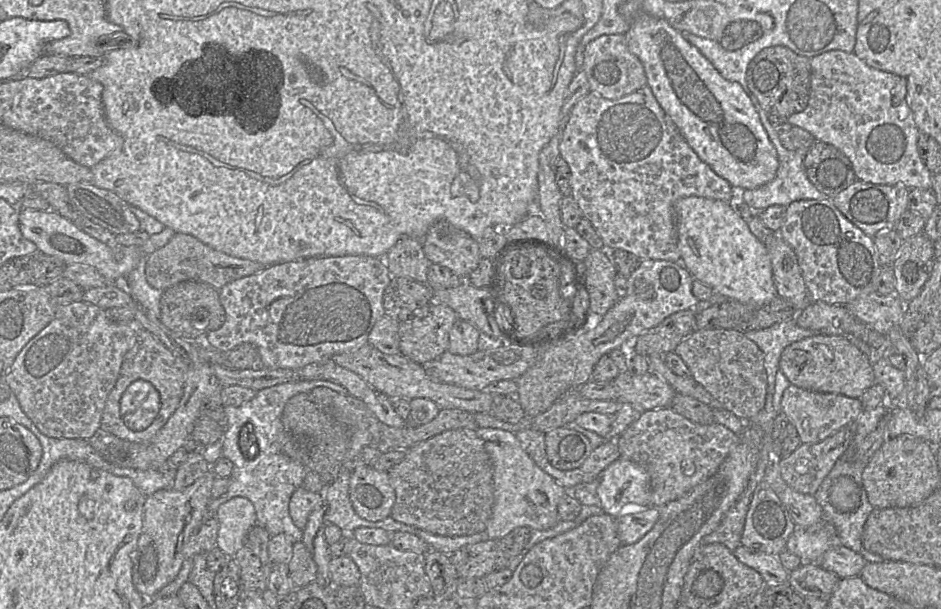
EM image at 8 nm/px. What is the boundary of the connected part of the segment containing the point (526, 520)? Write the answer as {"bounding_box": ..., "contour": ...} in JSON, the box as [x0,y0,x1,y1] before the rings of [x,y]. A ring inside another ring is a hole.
{"bounding_box":[476,429,566,540],"contour":[[[501,429],[476,431],[484,442],[493,466],[494,506],[486,532],[490,539],[500,540],[519,527],[547,530],[559,521],[558,504],[566,489],[544,472],[523,449],[516,434]]]}

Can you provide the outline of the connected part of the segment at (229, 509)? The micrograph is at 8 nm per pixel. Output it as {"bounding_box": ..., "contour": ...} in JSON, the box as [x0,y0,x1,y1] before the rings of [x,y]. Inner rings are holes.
{"bounding_box":[215,497,256,557],"contour":[[[234,497],[218,507],[215,517],[219,522],[216,547],[225,554],[233,557],[243,546],[244,540],[250,529],[256,525],[256,512],[254,506],[247,498]]]}

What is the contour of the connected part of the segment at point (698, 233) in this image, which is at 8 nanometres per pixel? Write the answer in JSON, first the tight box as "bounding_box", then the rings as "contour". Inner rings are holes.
{"bounding_box":[675,196,777,307],"contour":[[[690,196],[676,202],[675,214],[680,262],[694,279],[708,285],[714,293],[758,307],[777,297],[766,247],[751,233],[733,204]]]}

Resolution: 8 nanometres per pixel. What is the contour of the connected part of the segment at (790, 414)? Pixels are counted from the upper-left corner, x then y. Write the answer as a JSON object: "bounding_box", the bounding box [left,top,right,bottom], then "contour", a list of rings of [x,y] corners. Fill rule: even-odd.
{"bounding_box":[780,384,864,443],"contour":[[[790,384],[781,399],[780,412],[794,425],[800,441],[818,443],[851,424],[864,410],[861,400],[842,394],[814,392]]]}

